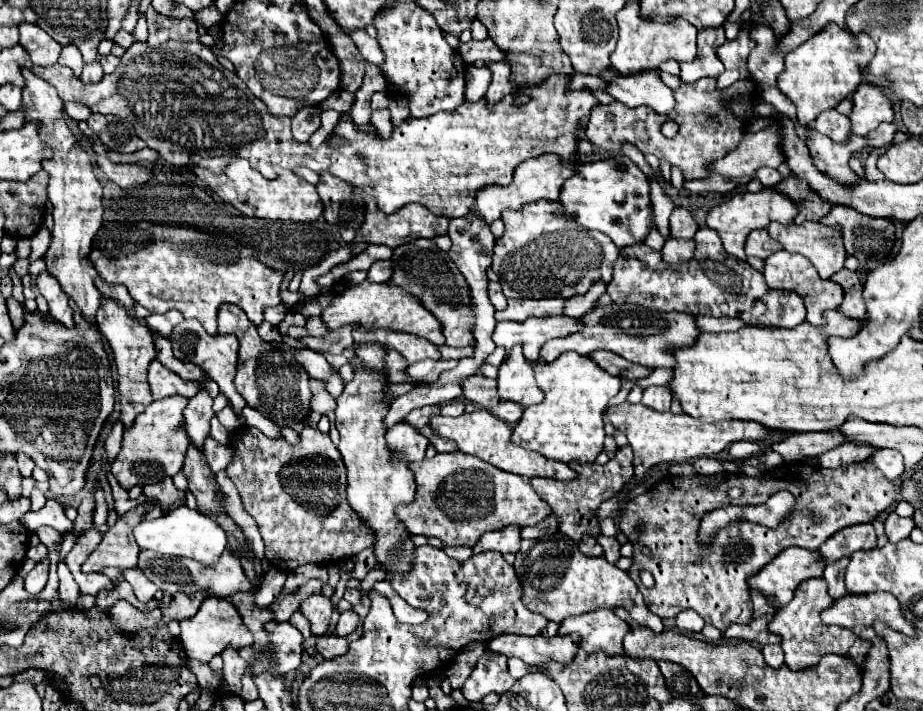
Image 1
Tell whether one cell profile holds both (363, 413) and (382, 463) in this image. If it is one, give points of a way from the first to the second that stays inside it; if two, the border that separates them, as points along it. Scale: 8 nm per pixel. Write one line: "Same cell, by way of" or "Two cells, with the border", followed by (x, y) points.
Same cell, by way of (361, 440), (380, 462)

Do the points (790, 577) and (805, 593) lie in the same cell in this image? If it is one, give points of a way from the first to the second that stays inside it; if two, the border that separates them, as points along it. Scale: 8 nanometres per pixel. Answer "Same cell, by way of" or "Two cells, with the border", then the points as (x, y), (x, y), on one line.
Two cells, with the border (777, 609), (784, 608), (784, 606), (787, 606), (792, 601), (796, 588), (801, 583), (804, 583), (804, 580), (822, 577)

